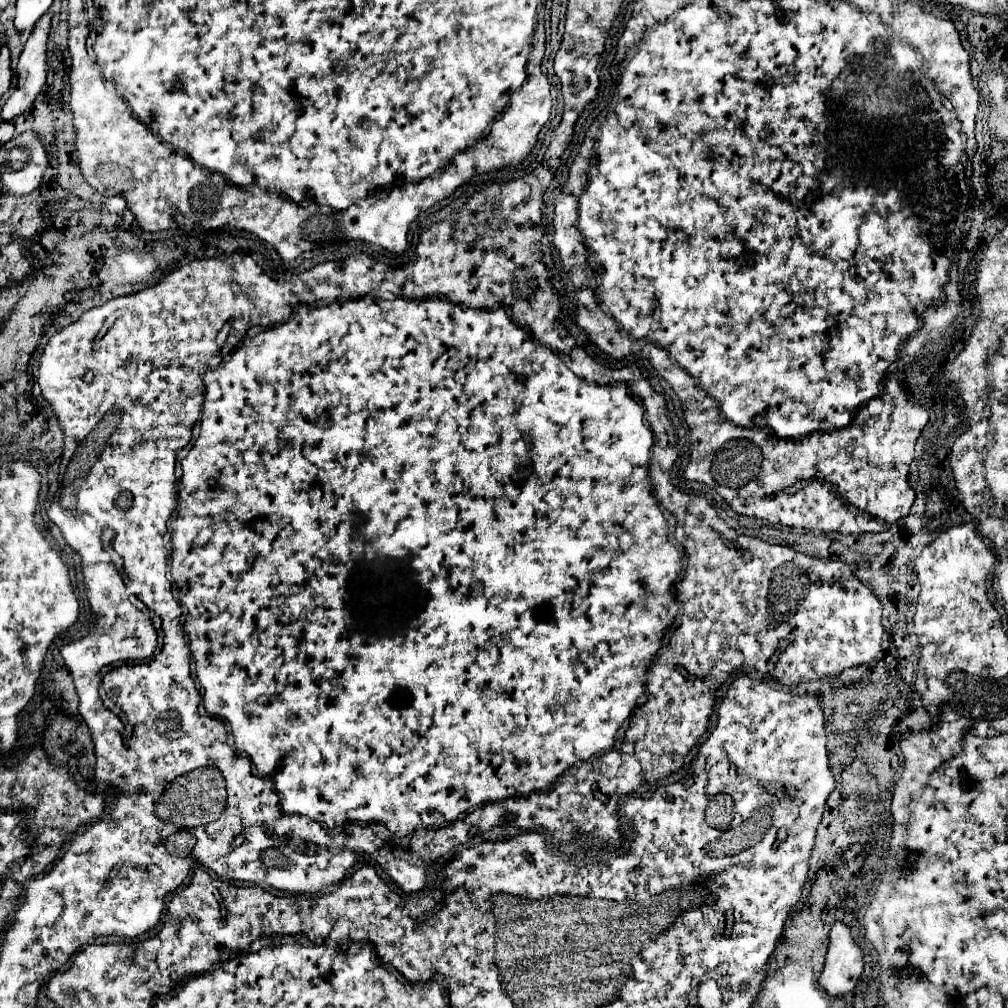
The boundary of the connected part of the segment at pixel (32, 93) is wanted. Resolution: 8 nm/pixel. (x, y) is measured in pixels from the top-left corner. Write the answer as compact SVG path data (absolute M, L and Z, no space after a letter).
M45 12L45 16L37 22L37 28L33 28L29 40L25 42L25 48L19 56L17 64L17 86L11 92L9 100L3 106L3 120L15 120L19 114L29 110L45 86L47 78L47 36L51 28L51 16L53 12Z

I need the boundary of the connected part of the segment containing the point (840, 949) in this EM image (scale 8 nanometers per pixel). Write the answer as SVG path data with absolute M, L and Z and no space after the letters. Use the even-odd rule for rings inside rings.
M835 922L829 934L829 950L819 984L827 994L847 994L857 986L863 972L863 952L851 936L851 928L845 922Z

